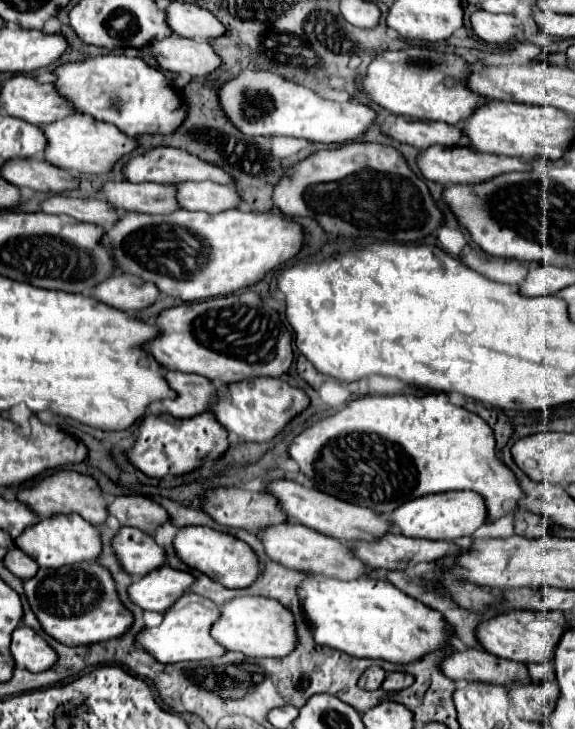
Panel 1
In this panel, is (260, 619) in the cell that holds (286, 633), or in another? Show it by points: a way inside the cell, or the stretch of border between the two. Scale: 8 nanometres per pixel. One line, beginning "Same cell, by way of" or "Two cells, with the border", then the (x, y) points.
Same cell, by way of (278, 634)

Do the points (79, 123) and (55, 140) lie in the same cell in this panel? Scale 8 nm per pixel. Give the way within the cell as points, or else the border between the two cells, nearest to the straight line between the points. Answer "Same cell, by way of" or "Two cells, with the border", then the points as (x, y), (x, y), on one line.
Same cell, by way of (67, 142)

